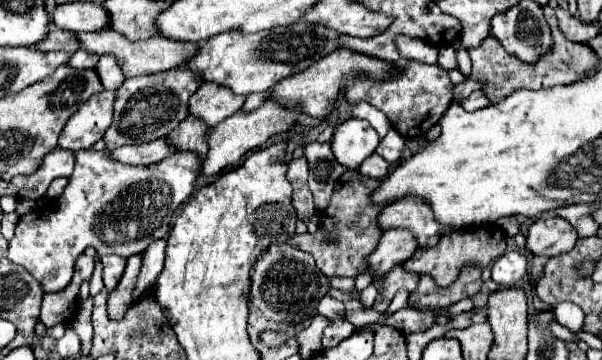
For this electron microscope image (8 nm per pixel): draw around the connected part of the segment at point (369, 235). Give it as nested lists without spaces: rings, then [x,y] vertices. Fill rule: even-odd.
[[[345,171],[341,175],[341,179],[337,181],[329,207],[325,209],[325,225],[321,225],[315,235],[311,235],[311,233],[295,235],[291,239],[291,245],[305,253],[311,253],[317,267],[327,277],[357,277],[357,275],[365,273],[369,267],[369,255],[375,251],[375,247],[383,235],[383,229],[379,227],[379,221],[377,221],[379,213],[383,211],[383,207],[391,205],[389,201],[387,203],[371,201],[371,195],[381,185],[381,181],[383,181],[383,177],[371,179],[371,177],[361,175],[359,171]],[[331,231],[339,235],[335,243],[325,241],[325,235]]]

